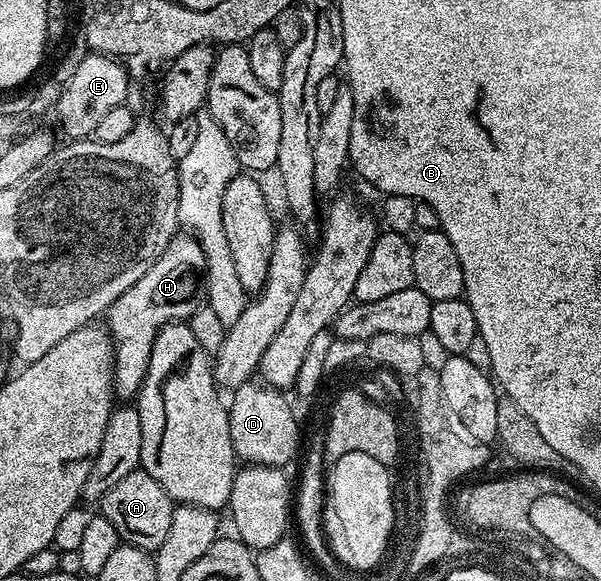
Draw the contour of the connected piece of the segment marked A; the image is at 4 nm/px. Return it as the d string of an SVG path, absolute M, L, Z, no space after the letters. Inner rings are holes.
M140 466L127 474L127 478L119 478L119 482L115 482L115 486L111 486L111 490L107 490L105 497L99 502L100 515L115 526L122 541L150 554L156 553L157 548L163 546L167 534L171 534L174 507L175 502L169 497L167 490L163 490L163 486L159 486L159 482L155 482L155 478L151 478L151 474L147 474Z

